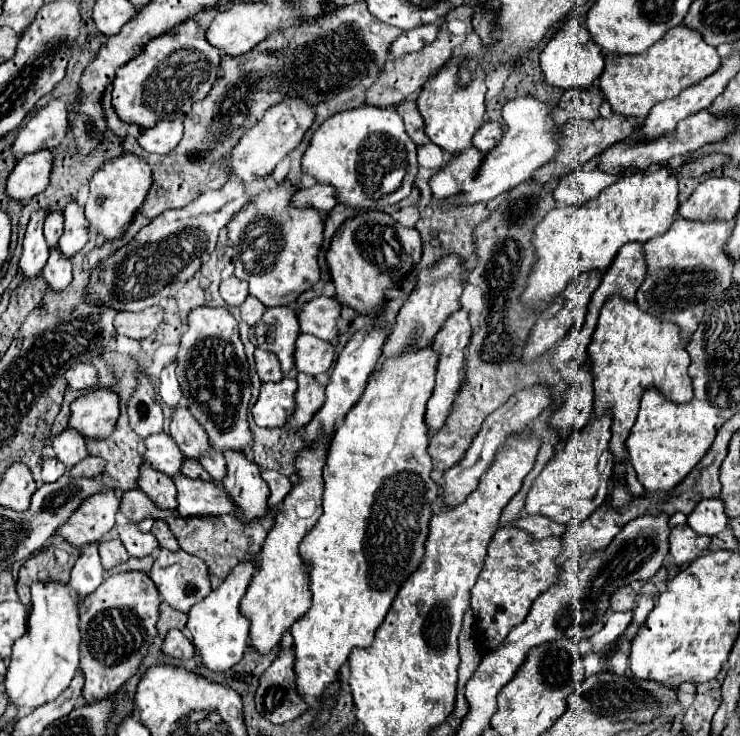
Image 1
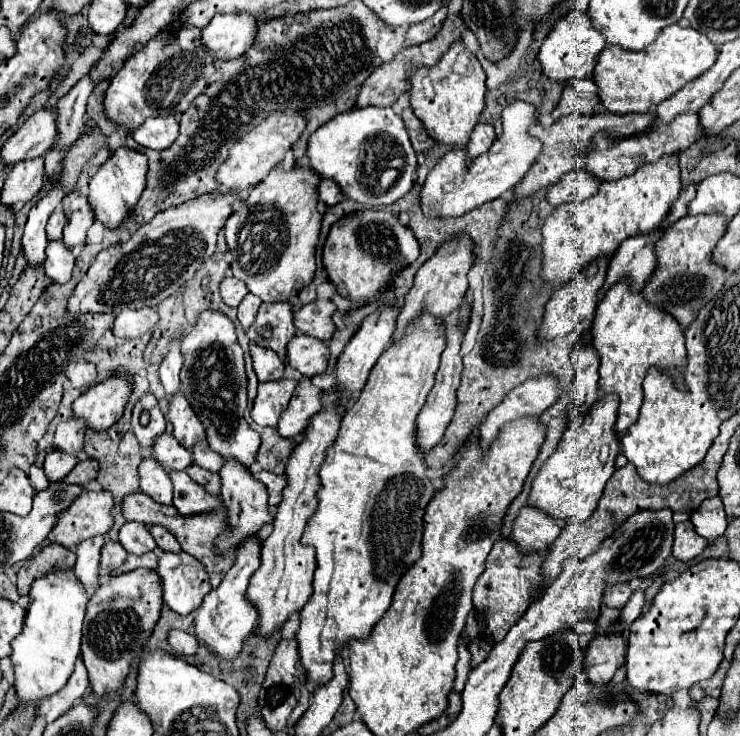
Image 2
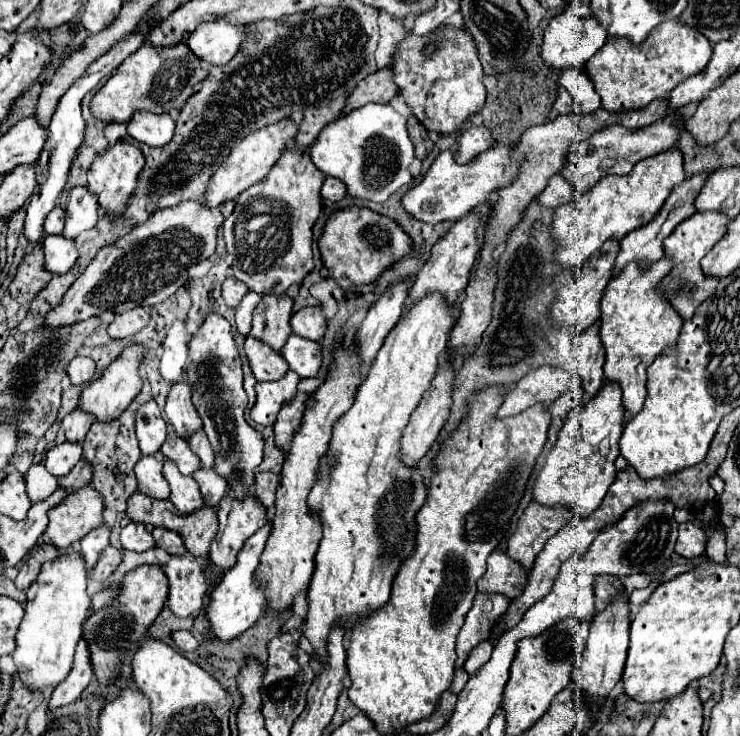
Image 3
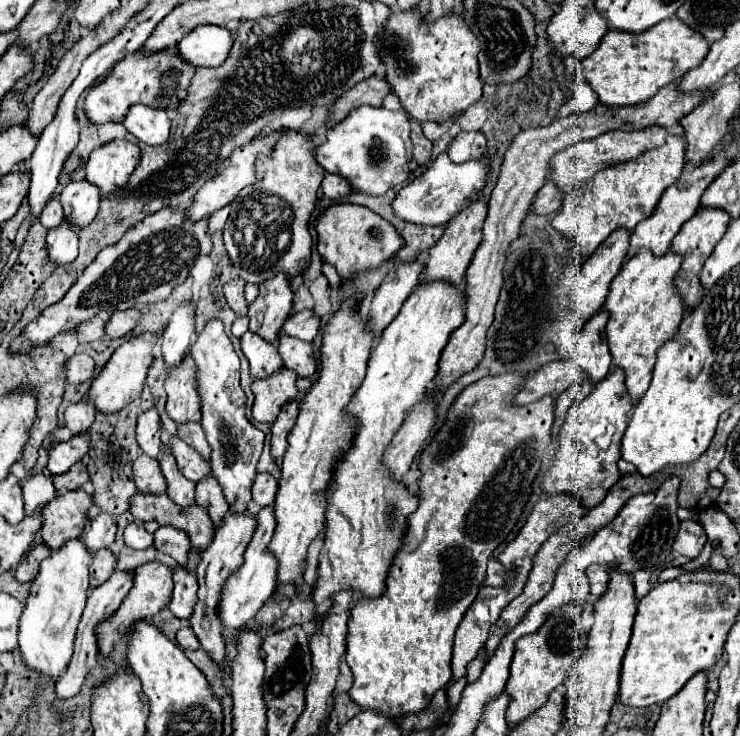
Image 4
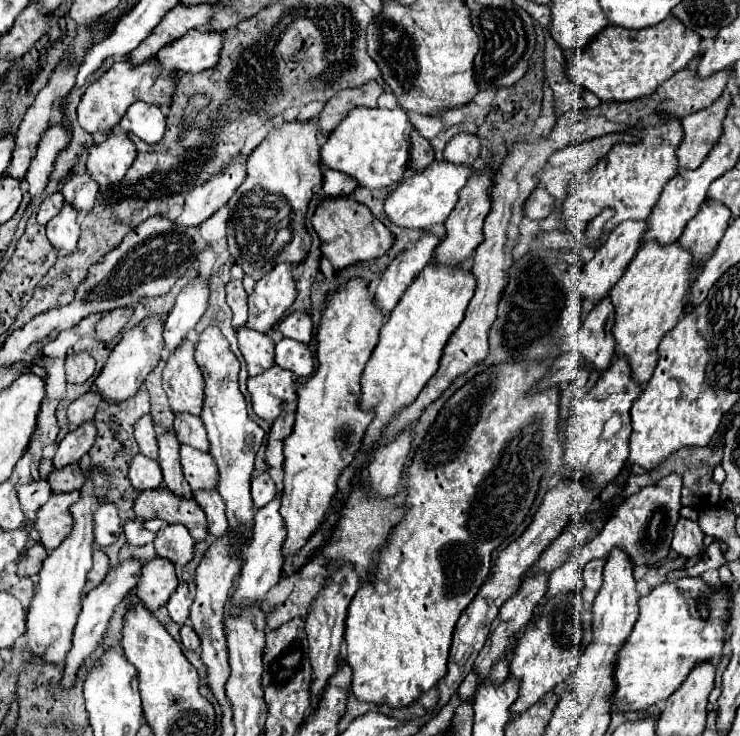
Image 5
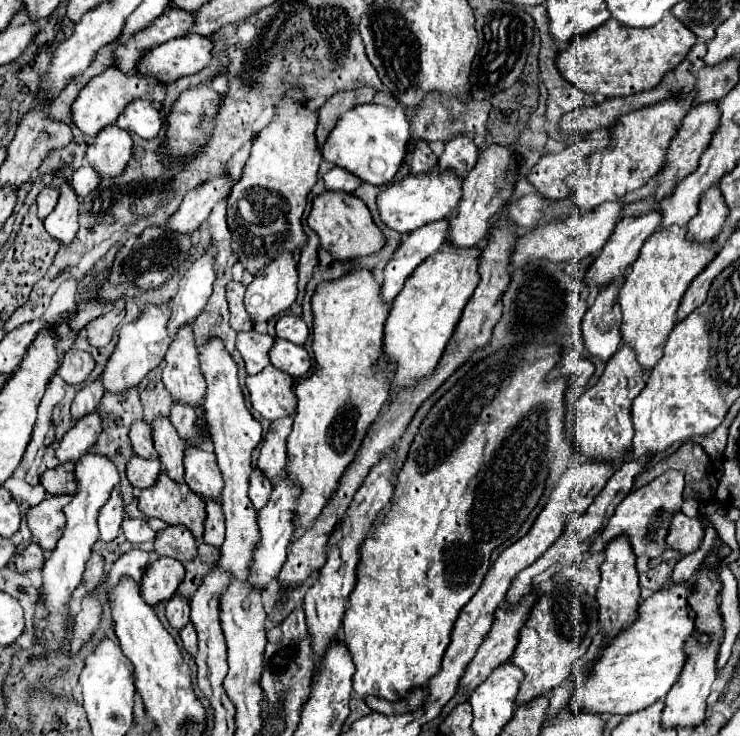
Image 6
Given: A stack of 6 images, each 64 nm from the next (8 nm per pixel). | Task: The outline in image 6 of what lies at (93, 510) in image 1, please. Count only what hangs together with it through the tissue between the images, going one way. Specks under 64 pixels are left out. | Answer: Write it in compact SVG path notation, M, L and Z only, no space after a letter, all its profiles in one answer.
M46 496L38 506L26 512L26 522L32 536L44 550L54 550L62 530L66 526L66 518L62 508L68 504L68 496Z

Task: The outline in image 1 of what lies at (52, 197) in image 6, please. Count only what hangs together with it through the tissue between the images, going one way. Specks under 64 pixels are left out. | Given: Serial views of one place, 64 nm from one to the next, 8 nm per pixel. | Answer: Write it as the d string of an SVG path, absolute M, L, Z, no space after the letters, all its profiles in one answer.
M54 210L48 214L46 224L44 224L44 236L50 248L54 248L62 236L62 226L64 226L64 216L60 210Z

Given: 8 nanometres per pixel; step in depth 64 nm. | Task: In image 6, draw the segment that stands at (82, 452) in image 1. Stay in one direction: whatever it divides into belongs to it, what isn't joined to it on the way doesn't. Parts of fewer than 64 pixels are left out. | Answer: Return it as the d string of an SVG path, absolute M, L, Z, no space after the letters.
M92 380L82 390L76 392L76 396L72 400L72 416L82 418L82 416L94 412L96 406L100 404L102 396L104 396L104 386L100 384L100 380Z

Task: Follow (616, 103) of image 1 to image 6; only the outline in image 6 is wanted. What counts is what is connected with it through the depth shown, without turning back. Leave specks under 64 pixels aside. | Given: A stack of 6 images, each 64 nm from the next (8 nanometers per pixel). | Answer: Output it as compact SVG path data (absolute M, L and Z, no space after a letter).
M670 12L652 28L624 28L618 20L610 18L608 24L596 28L592 36L572 40L566 50L560 50L560 56L556 56L556 68L560 68L560 72L582 92L604 94L606 98L630 96L654 88L666 72L674 70L684 60L694 44L696 36Z

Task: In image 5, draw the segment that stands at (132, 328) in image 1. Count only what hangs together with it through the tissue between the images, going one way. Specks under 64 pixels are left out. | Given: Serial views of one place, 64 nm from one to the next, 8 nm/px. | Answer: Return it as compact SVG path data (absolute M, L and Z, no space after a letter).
M116 308L106 316L102 316L96 324L96 340L110 342L112 338L116 338L126 328L130 316L132 316L132 308Z

